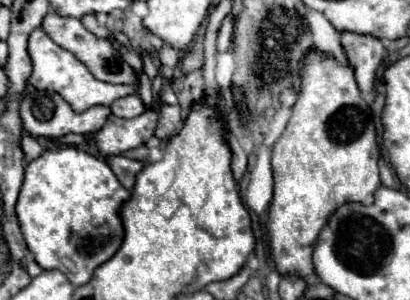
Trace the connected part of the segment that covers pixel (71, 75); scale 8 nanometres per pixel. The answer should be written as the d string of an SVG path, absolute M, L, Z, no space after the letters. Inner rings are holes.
M34 29L30 33L28 55L32 61L32 77L28 77L28 83L36 89L60 93L72 105L74 111L84 111L94 105L112 105L112 101L136 93L136 85L112 85L96 81L96 77L92 77L88 67L74 53L68 53L68 49L56 45L42 29Z

